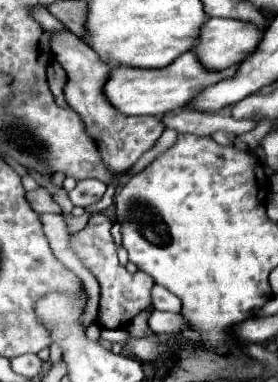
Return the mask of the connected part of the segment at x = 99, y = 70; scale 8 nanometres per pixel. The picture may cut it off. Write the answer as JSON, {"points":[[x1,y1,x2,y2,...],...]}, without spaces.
{"points":[[54,33,52,51,54,51,56,61,68,73,66,101,82,117,88,135,98,143,104,163,112,171,118,171,118,173,128,171,148,149,154,147,154,143,160,139,162,131,166,129,164,123,154,115,128,117,128,115,120,115,116,111,116,107,110,107,110,103,104,95,104,83,106,83,112,67,104,67,104,63,100,63,100,59,96,59,96,51,92,51,76,35]]}

